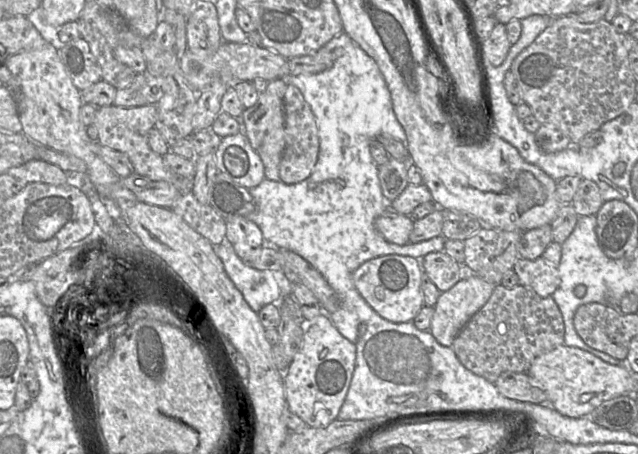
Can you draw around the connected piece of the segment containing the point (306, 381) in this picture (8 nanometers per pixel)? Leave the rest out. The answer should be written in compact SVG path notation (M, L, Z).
M322 312L306 324L300 350L283 372L285 400L289 410L308 427L325 428L337 419L356 363L356 346L343 337L329 315Z

